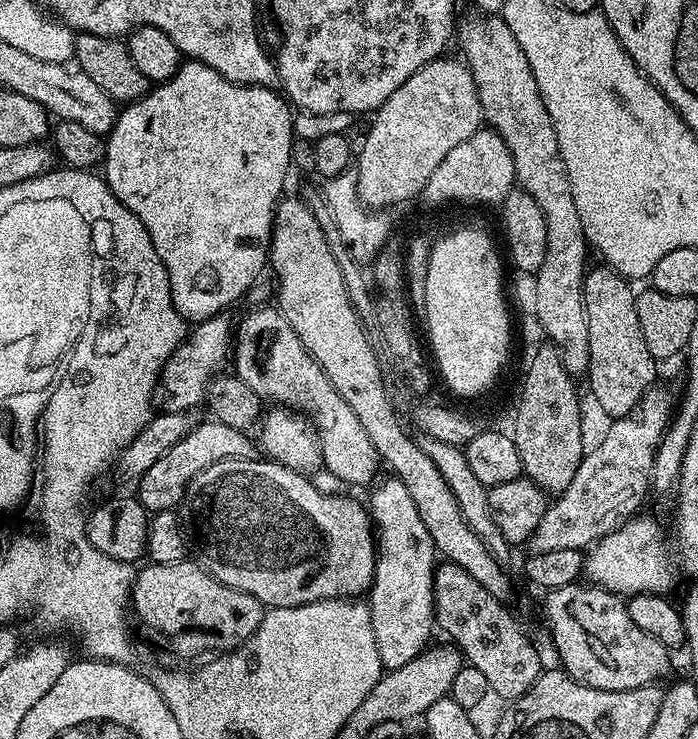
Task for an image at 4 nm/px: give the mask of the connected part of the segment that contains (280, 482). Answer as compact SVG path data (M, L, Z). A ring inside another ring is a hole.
M253 458L250 460L223 460L206 470L202 470L184 492L184 499L179 505L178 512L184 525L184 538L188 542L191 555L195 557L201 568L205 568L212 577L234 590L242 590L242 594L250 594L258 598L265 609L293 608L306 606L319 600L339 600L341 598L360 598L371 589L372 579L376 573L376 557L378 555L378 536L369 509L364 508L356 500L348 496L331 496L320 488L311 484L309 477L303 472L295 472L277 464L275 460L267 458Z

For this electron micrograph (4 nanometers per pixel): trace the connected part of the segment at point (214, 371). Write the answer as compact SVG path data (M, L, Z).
M227 315L210 316L206 320L201 320L195 325L196 328L185 335L184 340L174 350L174 354L170 354L170 358L162 366L160 371L160 383L158 404L163 411L166 412L192 412L196 407L205 403L208 394L208 382L214 376L221 375L225 371L224 368L229 367L230 357L234 352L234 324L233 321L227 320Z

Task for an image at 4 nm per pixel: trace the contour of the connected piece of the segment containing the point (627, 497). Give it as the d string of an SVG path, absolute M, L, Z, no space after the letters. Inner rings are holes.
M660 387L649 388L631 414L609 423L612 425L605 430L596 449L593 452L591 449L578 466L578 474L574 474L570 486L557 495L535 527L528 541L534 554L587 549L643 509L640 507L650 493L656 448L660 445L674 410L671 403L668 405L667 390Z

